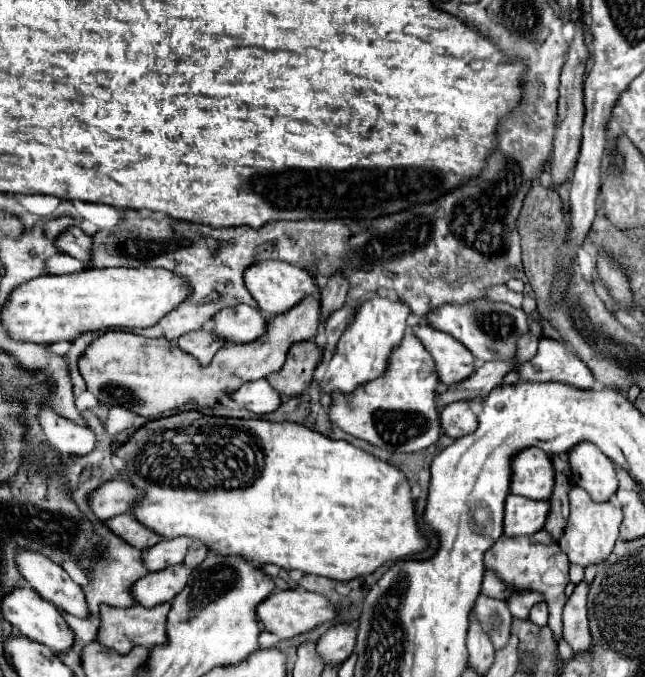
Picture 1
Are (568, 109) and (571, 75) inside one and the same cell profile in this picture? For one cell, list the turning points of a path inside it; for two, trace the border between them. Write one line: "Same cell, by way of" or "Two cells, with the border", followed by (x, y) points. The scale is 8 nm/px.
Same cell, by way of (569, 93)

